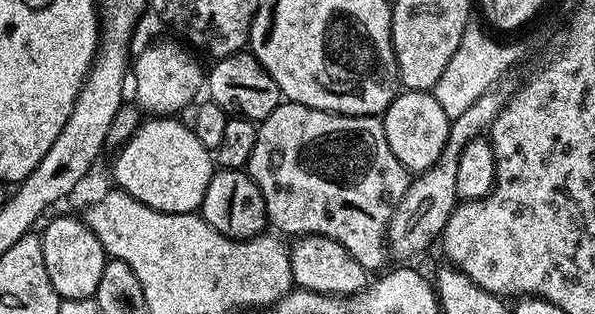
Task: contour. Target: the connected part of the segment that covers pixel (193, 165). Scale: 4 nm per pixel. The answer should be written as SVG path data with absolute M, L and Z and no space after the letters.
M151 117L140 122L139 126L126 136L123 148L115 159L115 183L120 191L131 195L137 201L158 211L174 215L190 215L198 212L203 205L205 189L213 174L213 155L201 141L197 141L194 130L175 117Z

